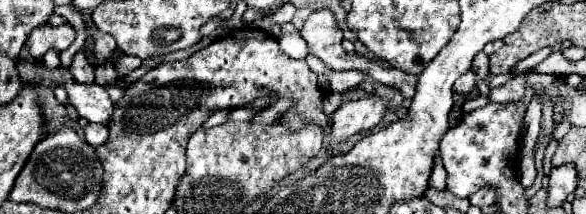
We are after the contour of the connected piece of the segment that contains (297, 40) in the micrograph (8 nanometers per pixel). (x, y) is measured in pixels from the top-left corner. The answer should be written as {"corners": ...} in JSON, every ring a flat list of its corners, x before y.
{"corners":[[299,32,284,34,281,38,277,38,281,44,281,50,291,56,291,58,305,58,309,54,307,44,303,42,303,38,299,36]]}

